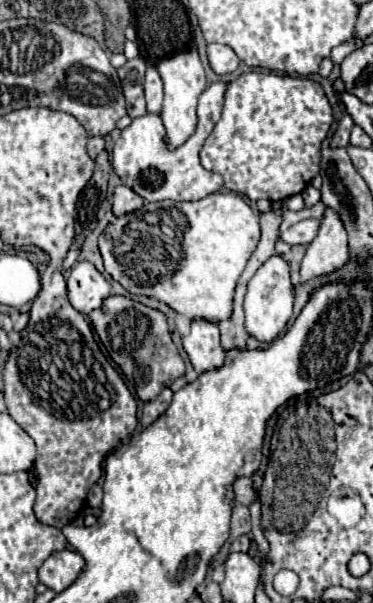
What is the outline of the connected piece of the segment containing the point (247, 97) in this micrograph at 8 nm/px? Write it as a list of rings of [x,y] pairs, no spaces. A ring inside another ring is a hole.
[[[241,74],[229,84],[225,92],[223,114],[213,132],[203,142],[199,158],[205,170],[223,176],[225,190],[247,196],[249,200],[267,198],[271,202],[281,202],[289,196],[301,194],[307,184],[319,174],[321,144],[327,138],[331,124],[333,112],[321,84],[309,78],[293,78],[287,74]]]

